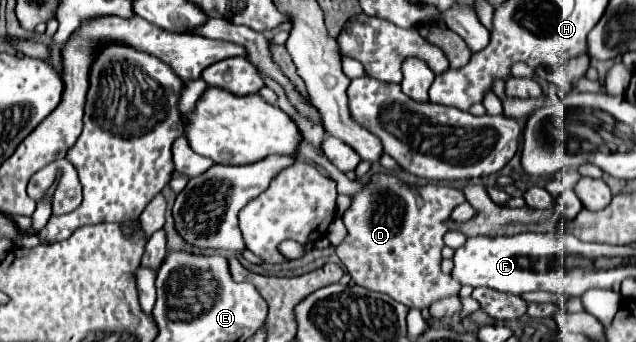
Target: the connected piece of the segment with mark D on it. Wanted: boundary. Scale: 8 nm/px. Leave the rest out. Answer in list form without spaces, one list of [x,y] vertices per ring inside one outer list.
[[[374,175],[370,185],[354,195],[350,209],[342,215],[348,237],[336,247],[336,255],[356,285],[386,293],[408,307],[428,309],[430,303],[460,291],[458,281],[442,275],[440,251],[444,247],[442,237],[448,231],[444,221],[464,201],[464,193],[456,187],[408,187],[392,175]]]

